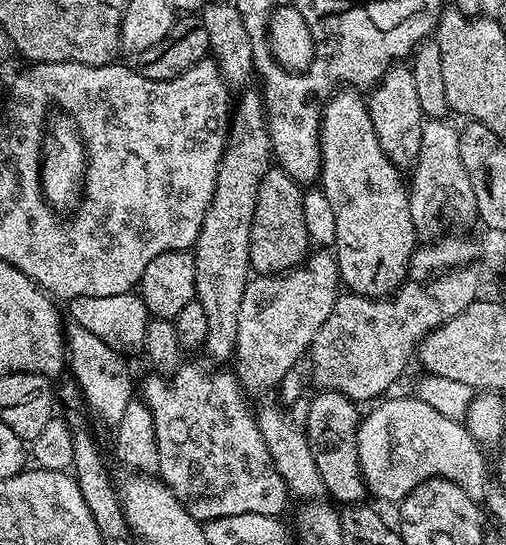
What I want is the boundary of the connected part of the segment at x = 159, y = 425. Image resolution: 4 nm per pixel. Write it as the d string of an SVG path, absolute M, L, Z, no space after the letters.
M187 360L171 377L155 372L143 382L141 397L149 412L153 412L153 428L157 432L158 477L181 500L185 512L204 524L221 516L256 514L277 518L286 515L289 491L261 436L258 417L247 411L248 395L230 369L211 369L215 370L206 370Z

